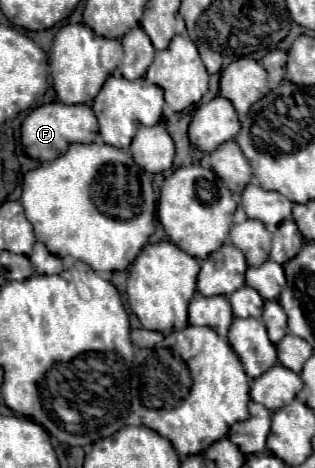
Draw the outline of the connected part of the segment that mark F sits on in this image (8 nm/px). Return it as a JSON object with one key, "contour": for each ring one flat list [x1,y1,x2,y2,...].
{"contour":[[60,102,44,104,44,106,32,110,20,126,20,142,26,150,26,154,40,162,56,160,56,156,60,156,68,150,68,144,74,144,74,142,90,144,90,142,94,142,96,134,98,134,98,122,96,122,96,116,92,114,90,106,86,106,86,104,80,104,80,106,66,106]]}

